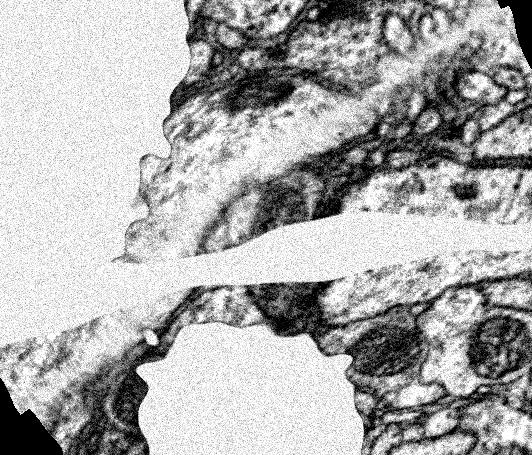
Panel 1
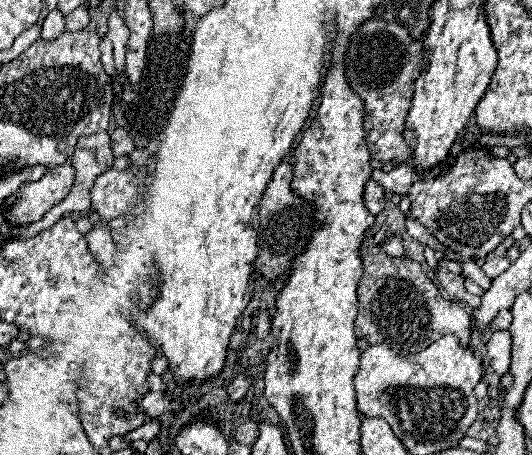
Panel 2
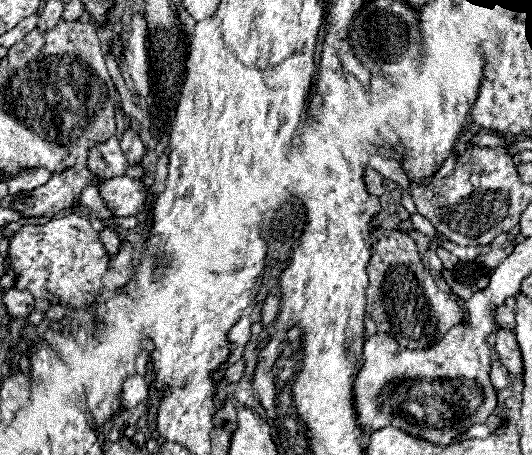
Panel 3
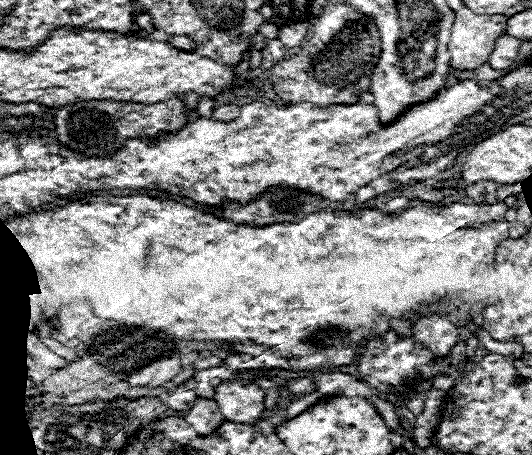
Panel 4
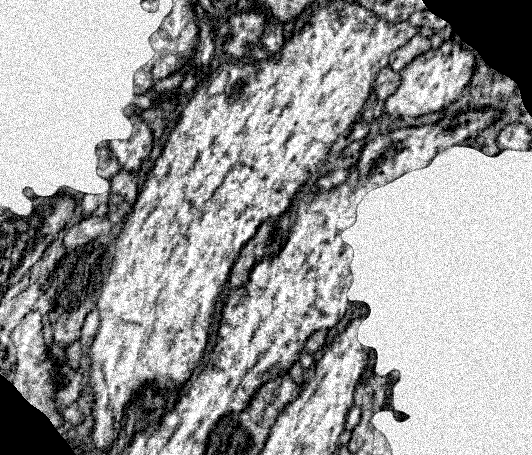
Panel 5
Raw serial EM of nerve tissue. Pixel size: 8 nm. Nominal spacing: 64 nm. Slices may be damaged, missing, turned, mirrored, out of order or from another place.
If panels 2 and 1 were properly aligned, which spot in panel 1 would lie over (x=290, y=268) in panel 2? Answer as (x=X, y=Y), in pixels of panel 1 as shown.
(x=317, y=206)

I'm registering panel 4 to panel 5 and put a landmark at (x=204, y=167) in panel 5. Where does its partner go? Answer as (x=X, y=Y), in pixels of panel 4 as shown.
(x=287, y=299)

